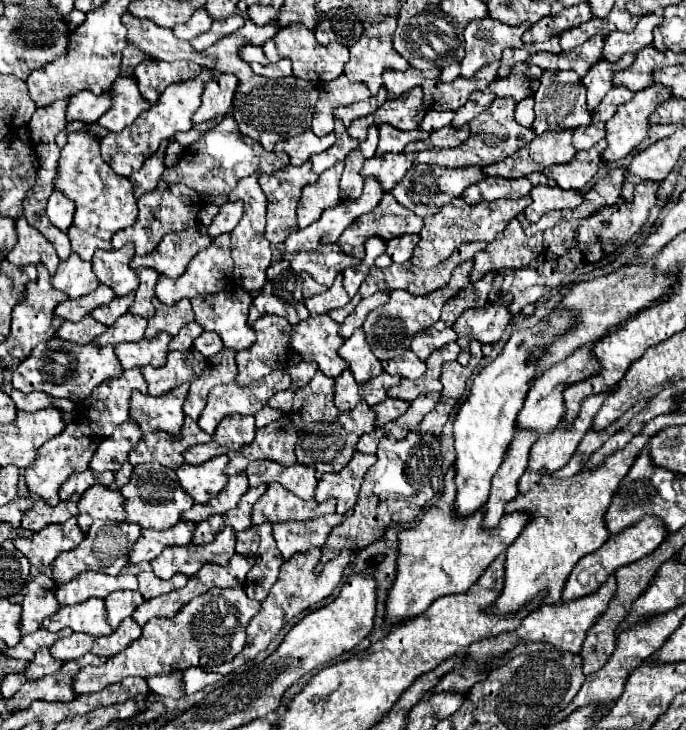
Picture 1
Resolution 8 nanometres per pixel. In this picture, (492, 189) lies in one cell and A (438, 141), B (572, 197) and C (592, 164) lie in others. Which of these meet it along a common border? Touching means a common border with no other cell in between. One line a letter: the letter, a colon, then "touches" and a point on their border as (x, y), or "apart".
A: apart
B: touches (538, 185)
C: touches (550, 178)

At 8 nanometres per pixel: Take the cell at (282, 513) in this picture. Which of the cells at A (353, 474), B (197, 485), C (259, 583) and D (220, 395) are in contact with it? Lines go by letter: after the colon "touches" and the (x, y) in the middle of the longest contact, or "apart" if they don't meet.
A: touches (335, 502)
B: apart
C: touches (262, 523)
D: apart

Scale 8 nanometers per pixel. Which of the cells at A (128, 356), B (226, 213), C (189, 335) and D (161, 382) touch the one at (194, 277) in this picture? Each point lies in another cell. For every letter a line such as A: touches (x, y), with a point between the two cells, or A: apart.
A: apart
B: touches (220, 234)
C: apart
D: apart

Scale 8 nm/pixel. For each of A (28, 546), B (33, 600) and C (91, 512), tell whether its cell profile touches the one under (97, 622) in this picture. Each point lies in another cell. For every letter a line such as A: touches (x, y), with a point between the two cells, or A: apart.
A: apart
B: touches (48, 617)
C: apart

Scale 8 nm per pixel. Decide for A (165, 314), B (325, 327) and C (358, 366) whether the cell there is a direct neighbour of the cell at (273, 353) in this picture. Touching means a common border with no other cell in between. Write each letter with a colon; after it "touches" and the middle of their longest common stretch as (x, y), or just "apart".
A: apart
B: touches (289, 338)
C: apart

